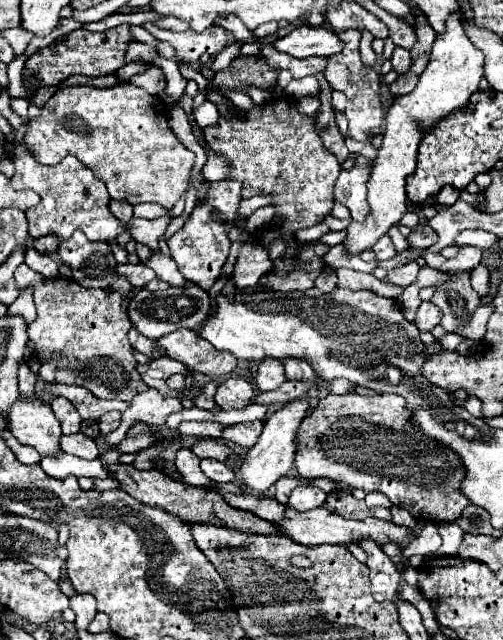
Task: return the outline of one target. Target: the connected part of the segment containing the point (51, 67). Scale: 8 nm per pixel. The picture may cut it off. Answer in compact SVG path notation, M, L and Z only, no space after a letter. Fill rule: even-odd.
M119 25L119 27L113 27L103 33L77 29L77 31L71 31L63 43L39 49L35 55L29 57L27 65L31 65L31 69L35 69L39 73L39 77L43 77L43 85L59 85L63 79L67 79L71 75L101 77L101 75L115 73L119 67L125 65L125 49L127 49L127 41L131 41L131 39L133 37L129 33L129 25ZM51 49L59 49L59 53L55 53L55 57L51 57Z

